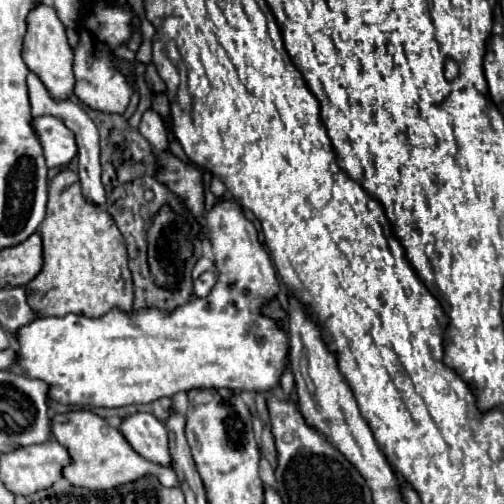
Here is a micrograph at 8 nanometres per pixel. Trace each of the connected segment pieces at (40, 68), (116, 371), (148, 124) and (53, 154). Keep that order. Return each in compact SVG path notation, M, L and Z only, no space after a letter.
M36 4L32 12L28 14L28 30L24 36L22 56L26 66L44 82L44 86L50 90L54 98L66 100L74 90L74 74L72 74L72 48L64 34L64 24L56 16L56 10L46 4Z
M234 198L216 204L208 212L204 226L214 250L218 276L206 298L196 298L172 314L156 308L124 314L114 308L102 318L86 318L80 314L36 318L16 332L16 366L26 376L46 382L50 400L80 406L116 408L128 404L148 404L162 396L172 398L180 390L188 392L190 388L230 388L246 392L274 392L280 388L280 378L290 364L290 342L286 328L280 328L278 320L262 314L266 302L276 298L280 292L280 282L270 254L258 242L254 224L242 216L240 204Z
M148 108L144 114L142 114L142 122L140 122L140 128L138 128L146 140L152 144L154 152L168 152L168 136L166 136L166 126L160 118L158 112L154 112L152 108Z
M54 116L34 118L34 130L44 148L44 158L48 168L70 164L78 148L74 132L68 130L62 120L56 120Z

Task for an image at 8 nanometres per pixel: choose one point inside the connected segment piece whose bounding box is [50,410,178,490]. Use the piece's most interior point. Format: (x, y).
(100, 458)

